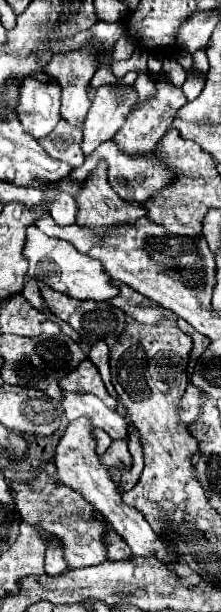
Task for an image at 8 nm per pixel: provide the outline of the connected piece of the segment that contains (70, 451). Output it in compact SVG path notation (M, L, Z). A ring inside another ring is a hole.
M87 417L75 419L73 423L69 423L69 427L65 429L63 437L59 439L57 451L55 451L55 465L57 465L57 475L59 479L69 485L71 489L75 489L87 503L91 503L101 515L105 515L105 519L113 525L113 529L123 537L123 541L131 547L133 555L145 555L145 559L149 559L149 555L157 557L155 551L161 551L163 541L157 537L157 533L151 529L151 525L145 521L145 517L125 505L121 501L121 491L119 491L119 483L113 481L111 471L101 463L99 455L97 455L97 443L93 439L93 423Z

